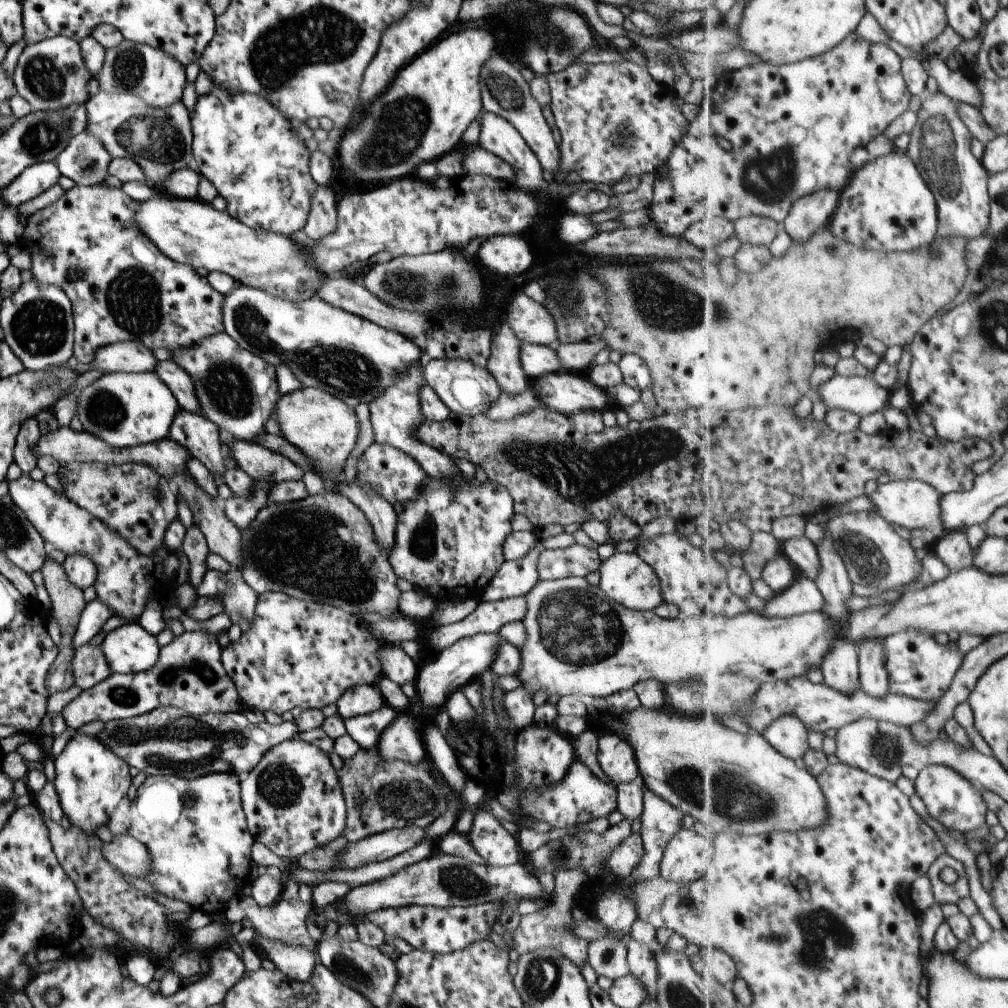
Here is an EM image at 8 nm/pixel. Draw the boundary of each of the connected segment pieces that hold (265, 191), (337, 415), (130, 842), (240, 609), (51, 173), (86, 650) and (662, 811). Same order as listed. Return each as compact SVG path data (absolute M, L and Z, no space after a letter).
M215 86L206 96L198 96L190 116L193 159L201 176L210 181L226 201L226 212L257 231L290 236L302 230L310 212L312 194L318 185L311 176L310 150L295 131L296 123L263 97L245 91L230 95L222 86Z
M303 387L297 392L292 392L281 396L280 401L275 409L274 418L280 423L281 436L286 438L296 448L300 448L315 463L313 467L316 472L325 478L325 483L330 491L336 491L335 487L338 482L346 482L345 465L350 453L356 448L360 426L354 408L348 406L340 398L331 396L324 390L313 387Z
M114 835L112 842L103 843L101 852L120 873L144 878L151 871L148 850L129 835Z
M235 567L226 573L208 569L196 589L198 596L219 597L232 624L236 624L242 632L249 630L258 595L244 582L241 571Z
M54 161L35 163L26 168L8 187L3 190L3 201L14 213L24 203L37 198L55 186L61 173Z
M89 643L75 650L72 665L75 684L82 691L93 688L113 674L101 646Z
M648 788L644 790L642 829L643 856L630 874L636 881L651 880L659 876L660 862L667 843L681 830L684 814L670 807Z

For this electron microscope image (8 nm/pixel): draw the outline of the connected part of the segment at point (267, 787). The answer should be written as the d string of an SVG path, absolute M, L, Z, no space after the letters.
M296 736L270 748L257 766L241 778L239 786L241 806L253 840L264 844L280 859L291 858L295 863L304 854L339 838L344 831L347 820L344 796L328 754Z

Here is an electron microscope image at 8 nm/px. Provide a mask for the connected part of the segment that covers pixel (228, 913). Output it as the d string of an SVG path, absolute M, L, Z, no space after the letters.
M238 896L227 905L224 914L230 924L248 918L252 922L252 927L257 930L257 935L282 942L287 946L302 946L316 954L317 942L312 940L305 924L308 914L314 907L311 902L303 902L300 898L288 900L282 897L273 906L261 908L252 896Z

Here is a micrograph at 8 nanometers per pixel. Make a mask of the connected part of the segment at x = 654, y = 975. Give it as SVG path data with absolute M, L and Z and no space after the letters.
M632 938L627 942L627 962L630 973L639 979L649 991L646 1001L654 1000L657 992L659 971L655 960L653 946L640 944Z

